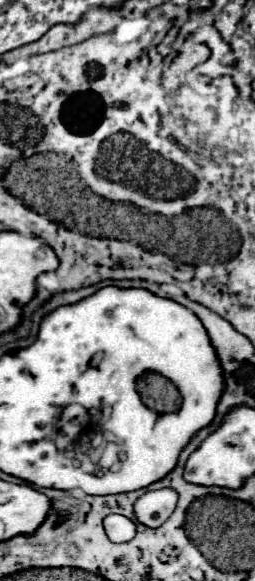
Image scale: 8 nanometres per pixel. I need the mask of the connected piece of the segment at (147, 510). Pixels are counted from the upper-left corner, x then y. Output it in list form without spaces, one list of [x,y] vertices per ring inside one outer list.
[[[169,488],[149,491],[134,504],[137,522],[147,528],[159,528],[173,513],[178,494]]]

